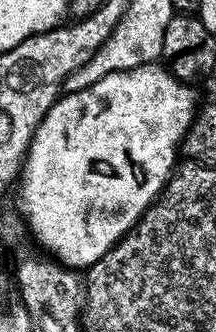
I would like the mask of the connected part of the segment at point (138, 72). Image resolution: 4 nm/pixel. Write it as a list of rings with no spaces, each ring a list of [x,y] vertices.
[[[153,62],[134,67],[128,71],[114,71],[101,77],[101,81],[97,81],[85,89],[60,94],[58,101],[49,109],[49,113],[45,113],[45,117],[29,145],[27,158],[24,159],[21,168],[21,178],[17,183],[17,188],[19,187],[18,214],[21,216],[29,235],[32,235],[44,247],[40,248],[50,258],[72,269],[92,267],[118,239],[122,239],[135,226],[136,221],[143,216],[147,208],[159,198],[159,192],[167,186],[167,181],[177,166],[177,156],[181,151],[183,135],[191,128],[191,122],[195,120],[197,114],[197,102],[195,103],[195,95],[191,92],[191,87],[190,82],[171,76],[166,66]]]

